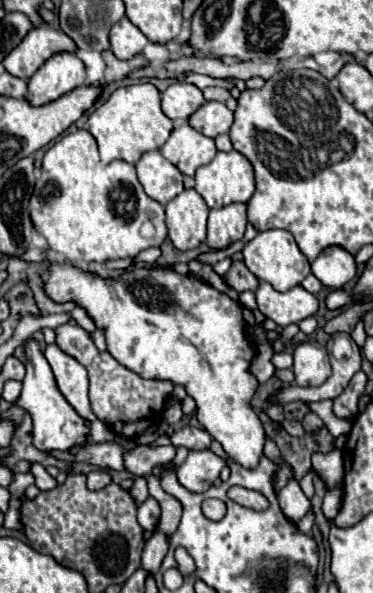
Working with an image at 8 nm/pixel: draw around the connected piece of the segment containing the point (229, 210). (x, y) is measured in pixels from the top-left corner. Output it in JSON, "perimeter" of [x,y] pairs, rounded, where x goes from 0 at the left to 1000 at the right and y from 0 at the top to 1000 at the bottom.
{"perimeter":[[[611,344],[601,351],[563,354],[552,411],[574,422],[601,422],[622,408],[649,405],[660,378],[660,344]]]}

